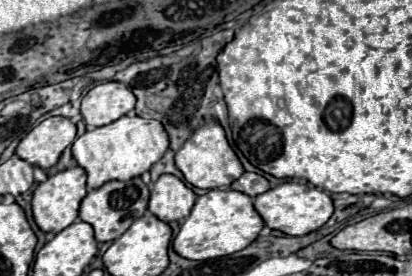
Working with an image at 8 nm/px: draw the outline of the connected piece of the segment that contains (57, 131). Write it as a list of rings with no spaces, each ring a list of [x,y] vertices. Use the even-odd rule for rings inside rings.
[[[50,117],[34,127],[16,147],[16,155],[30,165],[50,169],[58,163],[62,151],[76,139],[76,125],[66,117]]]

